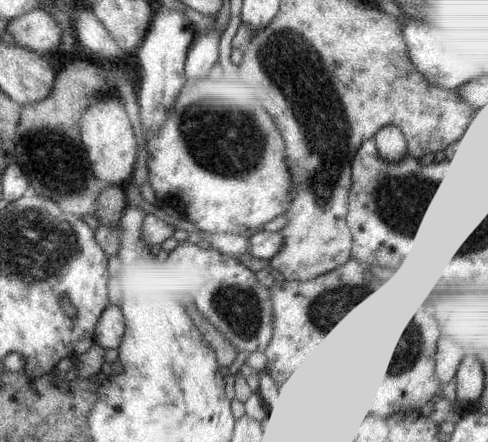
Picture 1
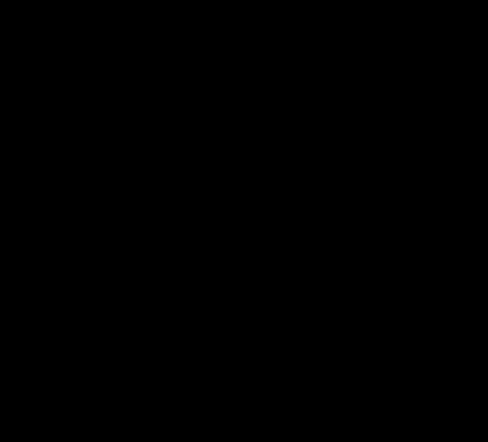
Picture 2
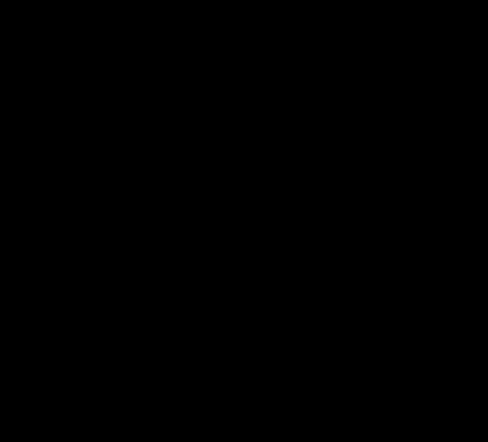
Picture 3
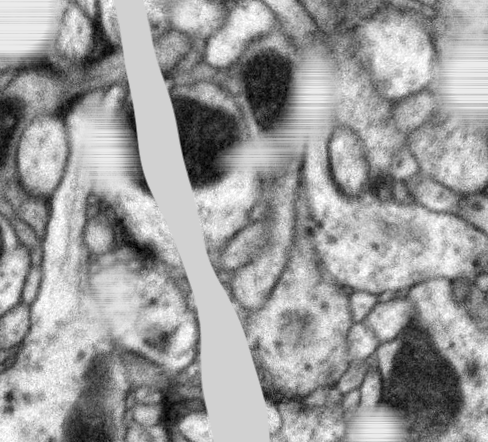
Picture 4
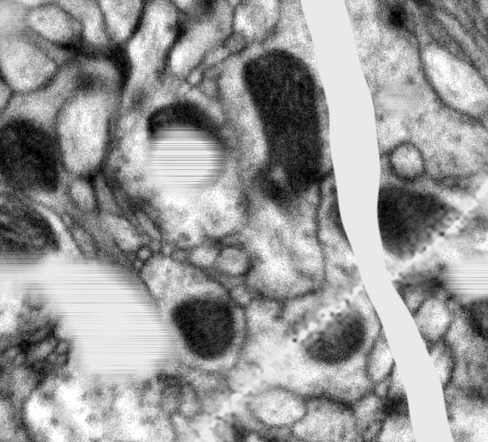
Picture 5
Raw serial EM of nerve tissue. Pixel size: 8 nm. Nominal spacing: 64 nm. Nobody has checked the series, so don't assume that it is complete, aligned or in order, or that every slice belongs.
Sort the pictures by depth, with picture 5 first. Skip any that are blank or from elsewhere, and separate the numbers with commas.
5, 1, 4

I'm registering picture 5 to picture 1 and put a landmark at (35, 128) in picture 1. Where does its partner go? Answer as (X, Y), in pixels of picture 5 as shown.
(18, 113)

